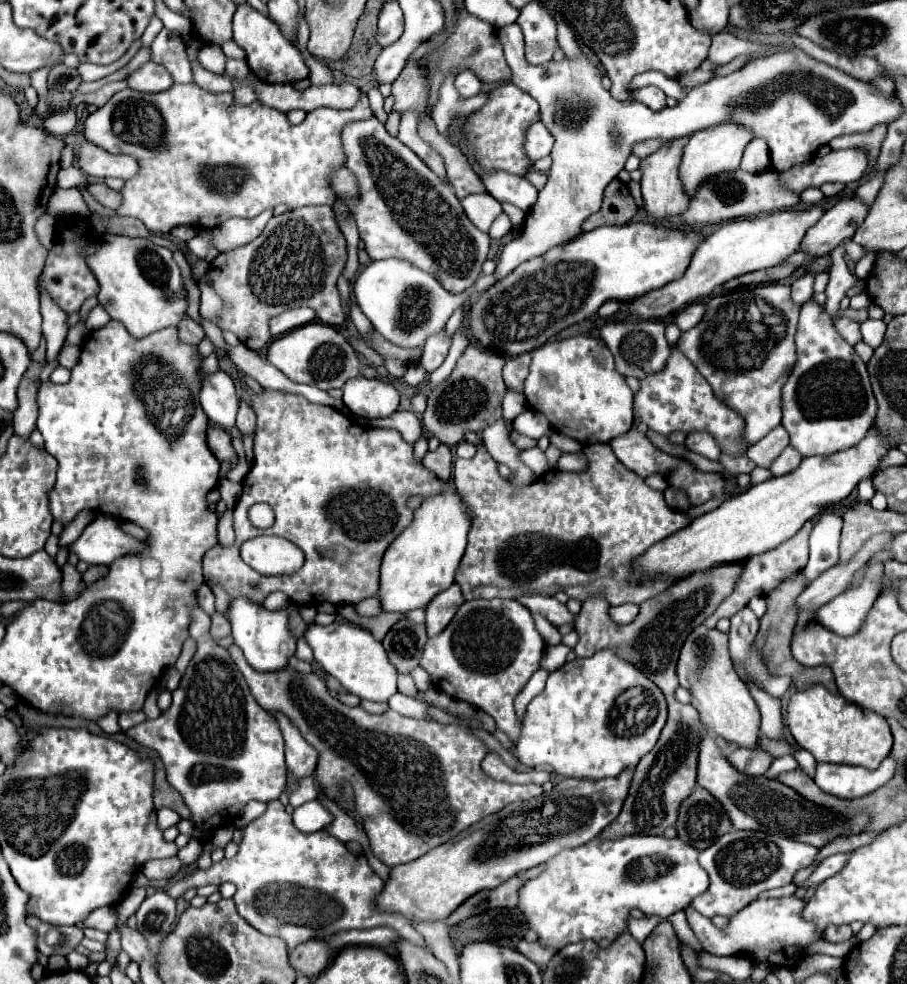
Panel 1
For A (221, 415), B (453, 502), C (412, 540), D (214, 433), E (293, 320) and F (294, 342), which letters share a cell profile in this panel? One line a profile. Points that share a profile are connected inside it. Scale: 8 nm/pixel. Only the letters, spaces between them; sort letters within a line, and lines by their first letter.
A
B C
D
E
F

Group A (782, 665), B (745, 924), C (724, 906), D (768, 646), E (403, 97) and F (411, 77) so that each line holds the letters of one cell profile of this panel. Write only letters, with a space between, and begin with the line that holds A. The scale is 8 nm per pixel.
A D
B
C
E F

